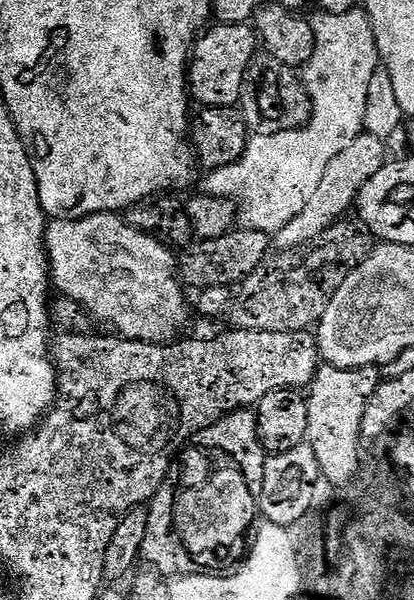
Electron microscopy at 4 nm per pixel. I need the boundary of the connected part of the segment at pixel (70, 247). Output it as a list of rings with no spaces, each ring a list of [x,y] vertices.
[[[96,213],[74,221],[50,220],[45,231],[45,254],[49,257],[49,276],[56,292],[78,301],[94,322],[103,321],[125,340],[164,342],[165,335],[174,331],[185,313],[174,252],[153,236],[139,232],[120,214]]]

